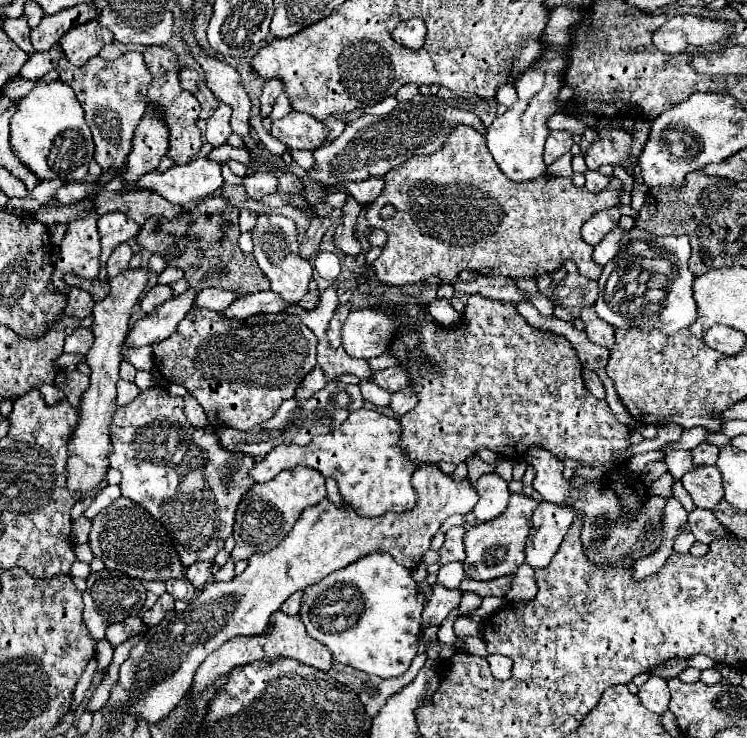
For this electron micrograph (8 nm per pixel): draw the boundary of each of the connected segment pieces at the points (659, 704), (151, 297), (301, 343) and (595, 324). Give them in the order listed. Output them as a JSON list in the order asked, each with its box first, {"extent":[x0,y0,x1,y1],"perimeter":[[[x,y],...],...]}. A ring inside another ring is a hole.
[{"extent":[638,676,670,714],"perimeter":[[[650,676],[644,686],[640,688],[638,692],[640,696],[640,702],[656,712],[656,714],[664,714],[668,710],[668,702],[670,702],[670,692],[668,692],[668,684],[664,678],[658,678],[658,676]]]},{"extent":[142,284,172,312],"perimeter":[[[156,284],[154,288],[150,288],[150,290],[146,292],[142,310],[144,310],[144,312],[152,312],[156,306],[164,304],[168,298],[172,298],[172,288],[170,288],[170,286],[158,286],[158,284]]]},{"extent":[152,308,318,430],"perimeter":[[[208,308],[190,310],[172,336],[152,344],[154,366],[162,378],[166,382],[182,384],[204,408],[210,424],[226,424],[236,430],[248,430],[272,418],[280,402],[294,396],[294,390],[300,386],[304,376],[316,366],[316,346],[318,338],[292,314],[256,314],[246,320],[228,320],[220,312]]]},{"extent":[580,306,616,350],"perimeter":[[[590,306],[590,308],[584,308],[584,310],[580,312],[580,318],[582,318],[584,324],[586,324],[586,334],[588,334],[590,342],[612,350],[612,346],[614,346],[614,342],[616,342],[616,338],[614,338],[614,328],[612,328],[610,324],[606,324],[602,318],[598,318],[592,306]]]}]

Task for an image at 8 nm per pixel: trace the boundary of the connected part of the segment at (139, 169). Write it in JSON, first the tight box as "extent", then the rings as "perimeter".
{"extent":[122,110,168,184],"perimeter":[[[146,110],[144,120],[136,126],[132,150],[126,158],[122,178],[126,184],[138,182],[144,174],[154,172],[168,150],[168,128],[160,122],[158,110]]]}

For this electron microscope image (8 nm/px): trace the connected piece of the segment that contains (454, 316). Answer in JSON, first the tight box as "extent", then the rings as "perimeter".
{"extent":[428,298,460,328],"perimeter":[[[434,298],[434,302],[430,302],[428,310],[434,316],[434,320],[444,328],[456,326],[460,322],[460,312],[454,310],[454,306],[448,298]]]}

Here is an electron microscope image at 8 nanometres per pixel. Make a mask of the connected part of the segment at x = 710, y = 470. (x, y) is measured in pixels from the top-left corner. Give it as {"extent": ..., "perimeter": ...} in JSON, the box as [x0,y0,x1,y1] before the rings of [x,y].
{"extent":[682,466,724,510],"perimeter":[[[696,466],[682,476],[682,484],[698,508],[714,510],[716,502],[724,496],[720,484],[720,470],[716,466]]]}

